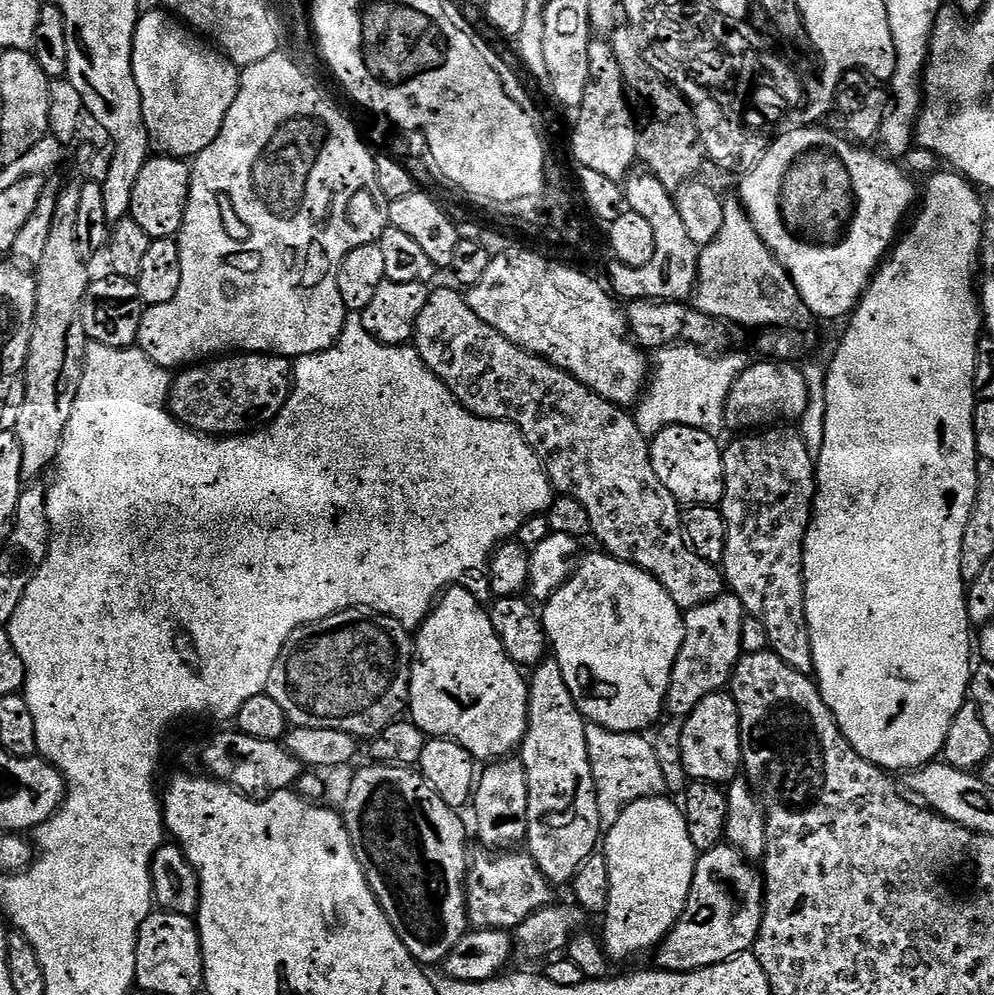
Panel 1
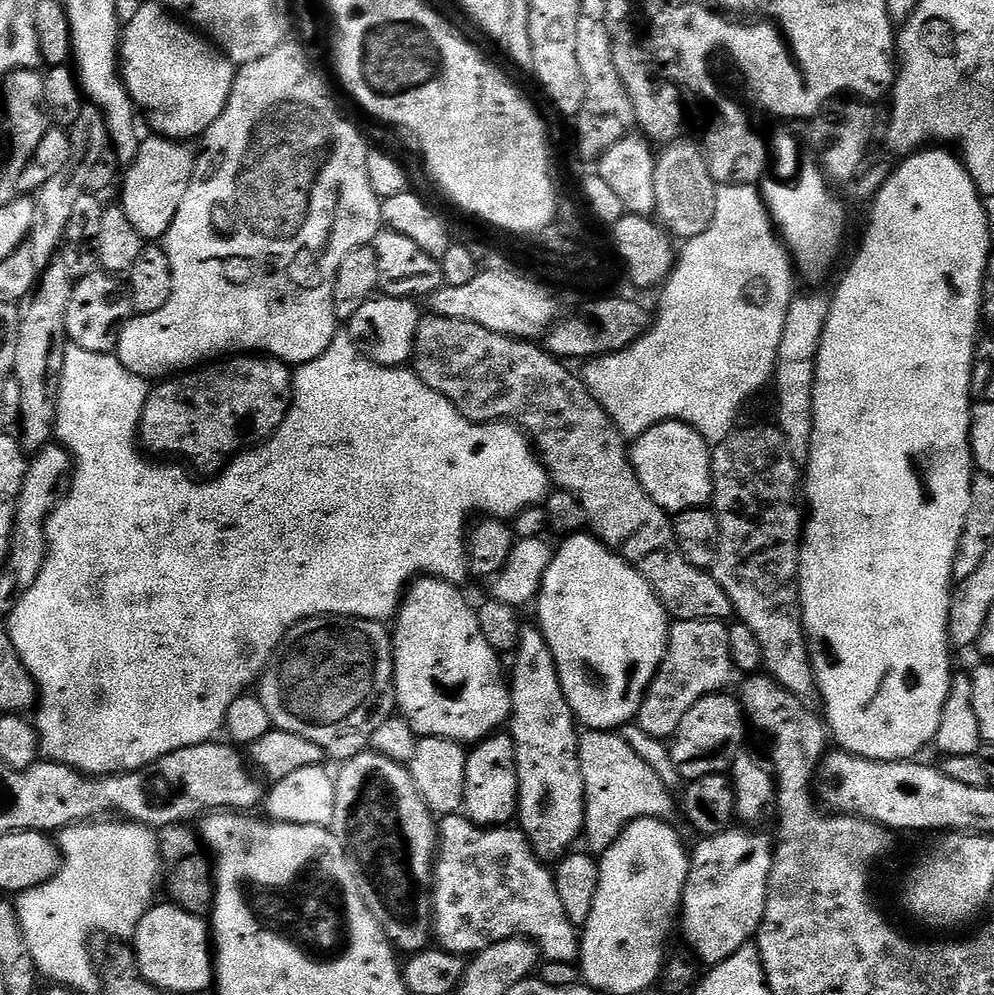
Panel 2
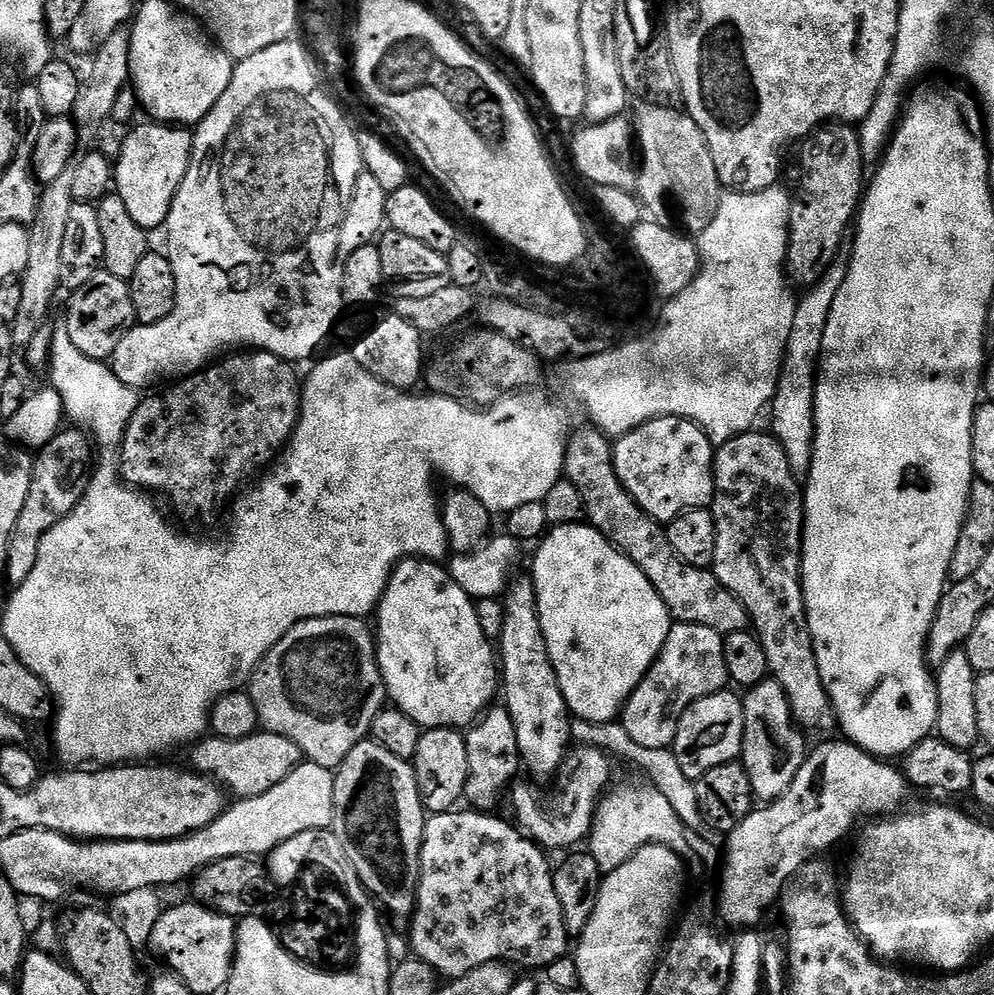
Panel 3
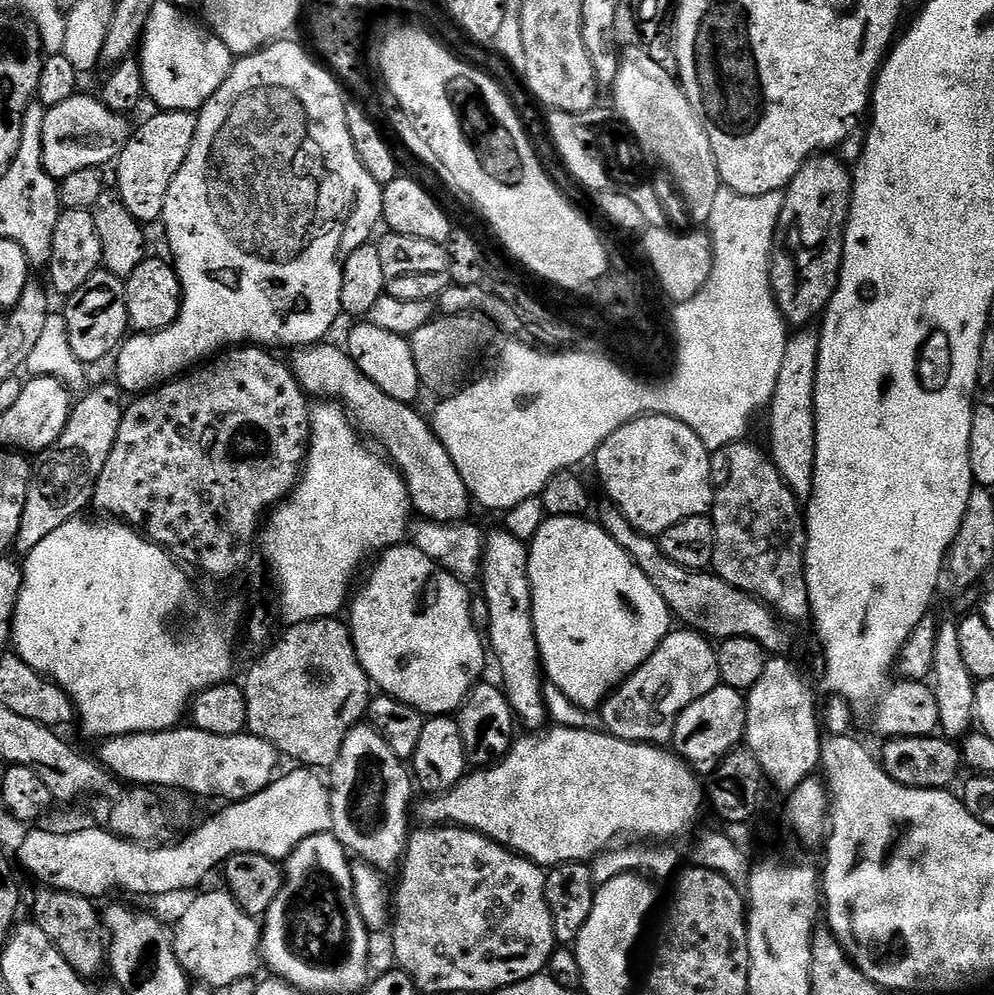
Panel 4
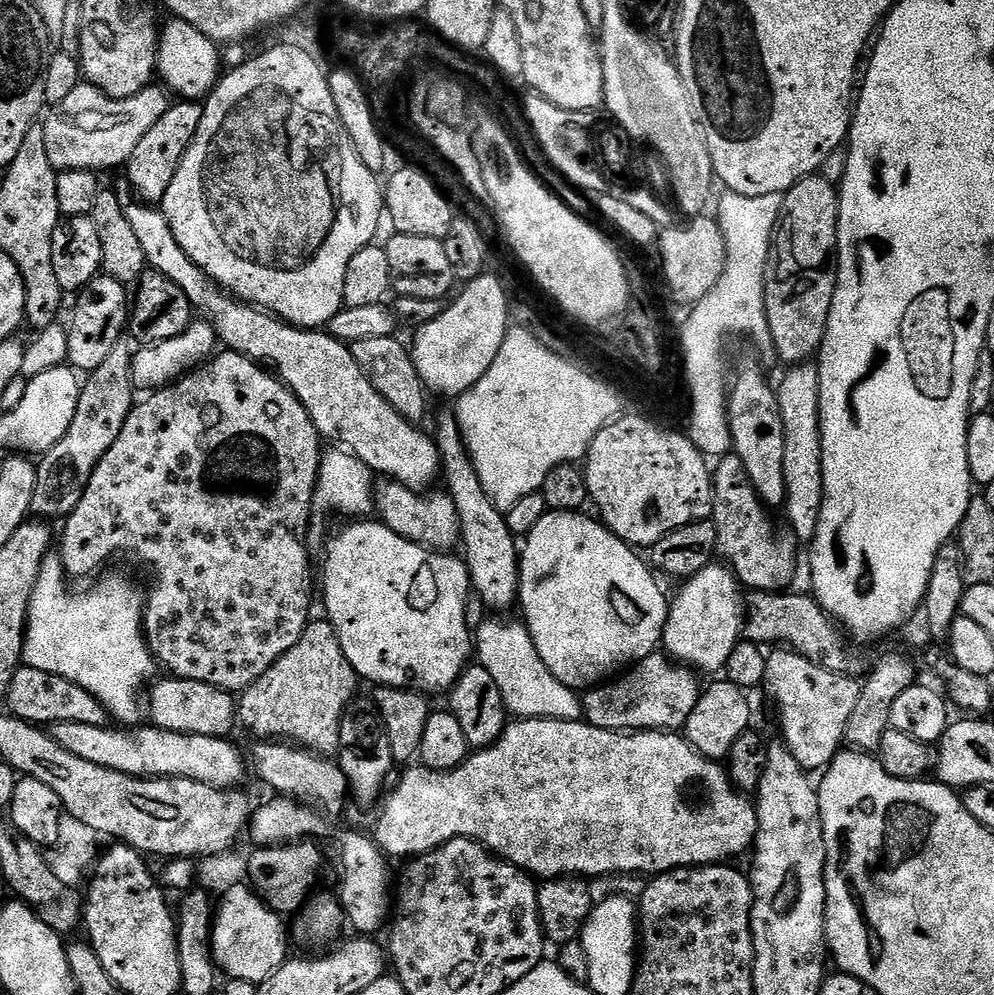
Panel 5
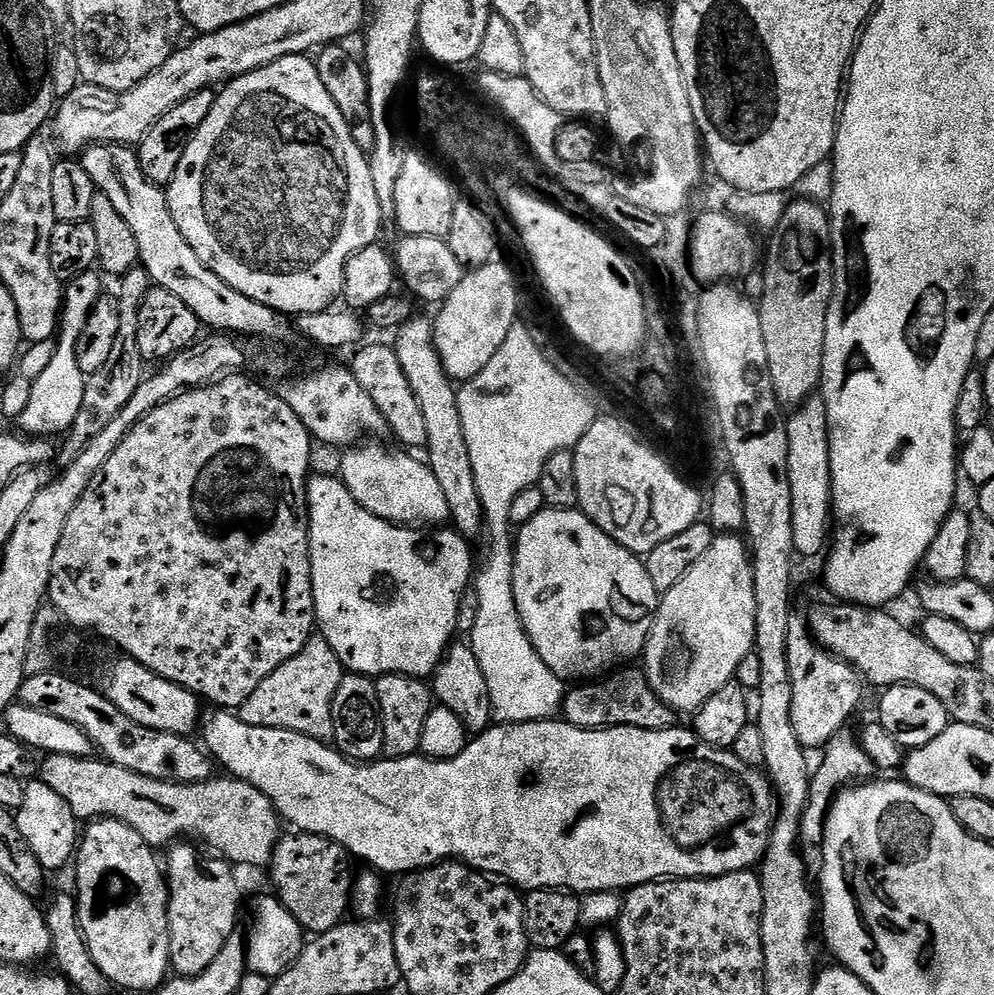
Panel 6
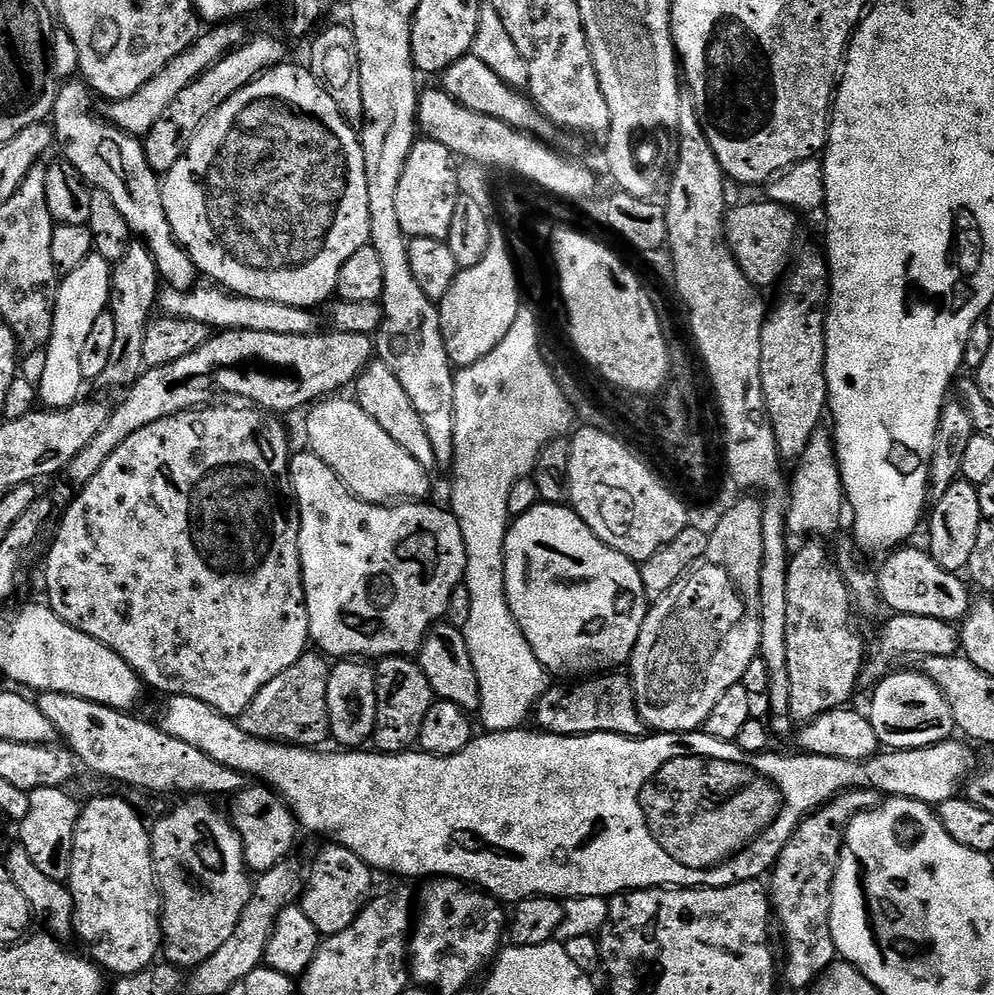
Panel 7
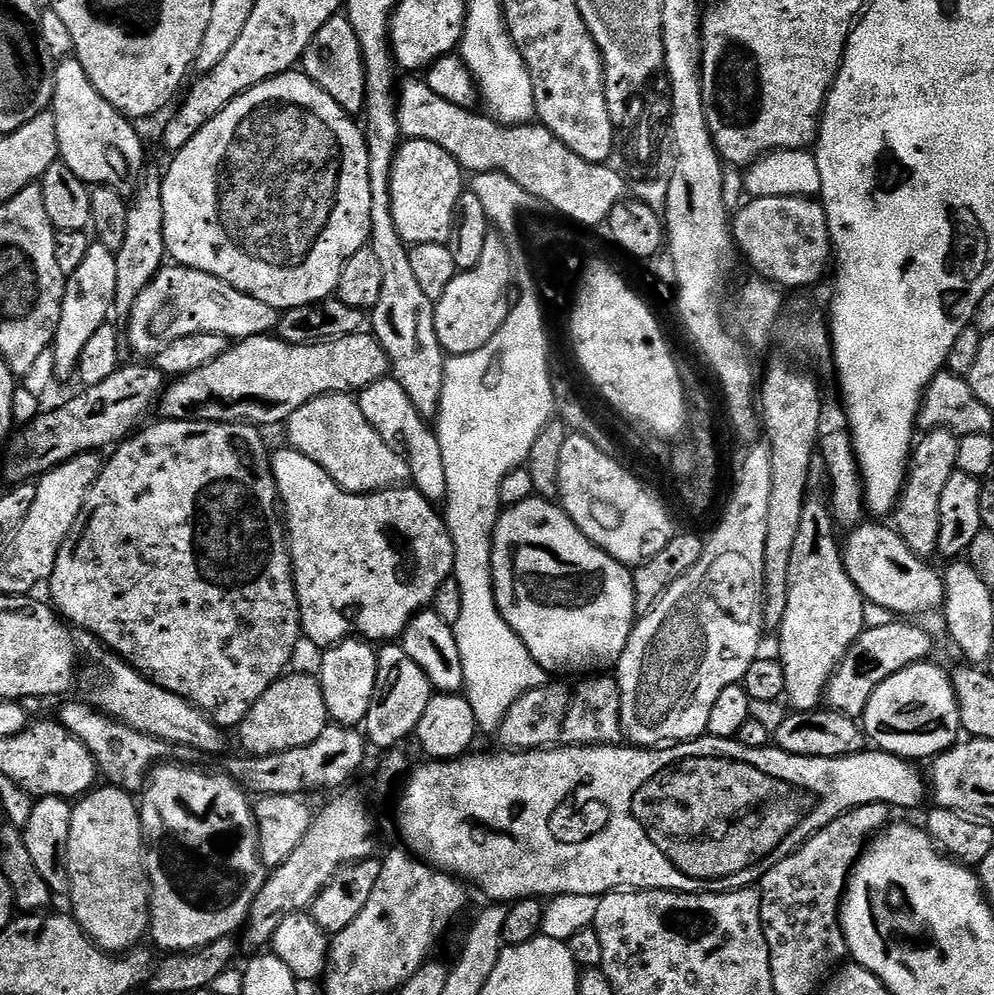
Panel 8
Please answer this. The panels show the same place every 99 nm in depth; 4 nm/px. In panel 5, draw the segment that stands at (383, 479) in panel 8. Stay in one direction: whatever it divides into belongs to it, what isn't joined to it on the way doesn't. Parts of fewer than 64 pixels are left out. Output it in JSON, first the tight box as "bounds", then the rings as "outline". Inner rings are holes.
{"bounds":[374,482,460,553],"outline":[[[384,482],[381,488],[379,485],[375,489],[374,508],[377,513],[380,511],[379,519],[394,530],[394,534],[434,552],[447,553],[460,544],[458,510],[454,510],[454,502],[446,494],[428,495],[432,494],[421,494],[395,482]]]}

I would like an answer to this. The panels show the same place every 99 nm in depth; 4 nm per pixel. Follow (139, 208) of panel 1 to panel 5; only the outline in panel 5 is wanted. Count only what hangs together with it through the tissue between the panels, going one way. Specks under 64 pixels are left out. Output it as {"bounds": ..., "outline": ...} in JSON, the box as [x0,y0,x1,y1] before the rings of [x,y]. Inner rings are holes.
{"bounds":[126,103,203,206],"outline":[[[176,103],[168,107],[166,114],[162,114],[162,118],[158,118],[158,122],[150,126],[150,130],[146,130],[146,138],[138,142],[138,147],[135,148],[134,154],[126,165],[128,180],[132,183],[131,191],[149,206],[159,205],[163,201],[166,190],[170,190],[170,182],[174,182],[174,174],[178,174],[178,166],[202,122],[203,103]]]}

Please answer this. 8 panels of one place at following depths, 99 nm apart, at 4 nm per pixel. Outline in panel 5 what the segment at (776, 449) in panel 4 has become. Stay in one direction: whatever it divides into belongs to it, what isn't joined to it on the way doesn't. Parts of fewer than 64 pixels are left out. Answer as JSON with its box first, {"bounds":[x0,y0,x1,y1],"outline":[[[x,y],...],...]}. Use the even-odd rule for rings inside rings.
{"bounds":[776,362,824,544],"outline":[[[812,362],[793,365],[786,371],[788,371],[786,376],[776,388],[786,439],[787,498],[784,511],[786,510],[788,514],[793,536],[799,543],[808,544],[817,532],[824,497],[824,479],[821,478],[820,371]]]}

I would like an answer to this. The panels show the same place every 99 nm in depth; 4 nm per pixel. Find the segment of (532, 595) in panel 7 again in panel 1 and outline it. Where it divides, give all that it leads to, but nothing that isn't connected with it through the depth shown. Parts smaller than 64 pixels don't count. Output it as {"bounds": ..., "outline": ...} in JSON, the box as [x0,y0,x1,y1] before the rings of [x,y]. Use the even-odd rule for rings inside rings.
{"bounds":[543,551,684,734],"outline":[[[595,551],[575,565],[568,581],[543,605],[544,632],[585,721],[601,724],[611,732],[640,734],[665,711],[669,680],[684,637],[682,609],[651,574]]]}

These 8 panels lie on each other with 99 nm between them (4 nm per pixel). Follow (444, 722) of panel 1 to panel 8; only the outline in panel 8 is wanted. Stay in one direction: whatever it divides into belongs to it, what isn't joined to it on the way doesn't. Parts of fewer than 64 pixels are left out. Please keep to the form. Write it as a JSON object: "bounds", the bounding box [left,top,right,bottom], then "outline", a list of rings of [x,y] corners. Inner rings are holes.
{"bounds":[270,446,454,650],"outline":[[[283,446],[271,453],[270,463],[272,474],[276,479],[276,489],[280,492],[280,502],[282,505],[282,516],[286,521],[286,535],[288,538],[288,549],[292,551],[292,574],[296,577],[296,597],[300,603],[300,627],[303,635],[308,636],[320,647],[320,650],[327,650],[334,644],[339,644],[342,640],[347,640],[355,633],[357,637],[369,642],[392,642],[403,637],[408,623],[420,612],[425,611],[436,597],[438,586],[446,582],[453,575],[454,566],[454,542],[450,538],[448,528],[444,525],[443,515],[438,511],[437,505],[425,498],[414,487],[397,486],[394,488],[384,488],[380,492],[347,492],[345,488],[340,488],[318,462],[310,462],[306,454],[302,454],[297,448]]]}

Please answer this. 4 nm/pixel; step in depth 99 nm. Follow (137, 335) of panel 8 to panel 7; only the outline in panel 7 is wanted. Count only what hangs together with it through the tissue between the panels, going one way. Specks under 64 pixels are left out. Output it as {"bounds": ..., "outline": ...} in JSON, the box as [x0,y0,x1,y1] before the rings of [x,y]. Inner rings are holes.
{"bounds":[158,286,317,336],"outline":[[[197,286],[187,292],[175,290],[161,291],[158,297],[158,308],[165,316],[176,316],[180,320],[193,320],[207,324],[212,330],[258,330],[266,334],[294,334],[311,336],[317,331],[316,312],[286,306],[286,302],[266,302],[245,296],[235,295],[219,286]]]}

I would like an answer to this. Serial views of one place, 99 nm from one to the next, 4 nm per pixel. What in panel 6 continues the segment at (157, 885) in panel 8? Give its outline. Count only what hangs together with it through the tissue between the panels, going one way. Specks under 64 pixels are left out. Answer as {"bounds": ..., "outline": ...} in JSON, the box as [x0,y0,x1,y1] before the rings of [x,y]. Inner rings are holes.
{"bounds":[166,842,240,976],"outline":[[[176,842],[167,849],[166,879],[168,881],[168,933],[170,934],[170,968],[176,976],[198,976],[218,958],[218,950],[226,946],[226,938],[237,931],[236,915],[240,912],[240,884],[233,865],[215,855],[203,856],[192,842]]]}

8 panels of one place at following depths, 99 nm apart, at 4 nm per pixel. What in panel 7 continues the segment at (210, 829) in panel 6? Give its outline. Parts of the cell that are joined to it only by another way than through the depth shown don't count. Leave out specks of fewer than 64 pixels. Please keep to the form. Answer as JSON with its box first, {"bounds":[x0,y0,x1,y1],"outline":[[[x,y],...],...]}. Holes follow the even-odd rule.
{"bounds":[230,786,298,874],"outline":[[[248,786],[244,791],[236,793],[231,801],[230,819],[244,843],[244,860],[253,873],[259,874],[278,866],[278,862],[293,855],[292,847],[296,844],[298,825],[287,804],[271,788],[256,787],[260,788]]]}

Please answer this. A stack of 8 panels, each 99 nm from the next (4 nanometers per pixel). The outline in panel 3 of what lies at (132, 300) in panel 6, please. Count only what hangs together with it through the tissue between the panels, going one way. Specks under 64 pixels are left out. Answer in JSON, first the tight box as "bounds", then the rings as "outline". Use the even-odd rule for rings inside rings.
{"bounds":[6,426,94,586],"outline":[[[68,426],[57,432],[45,448],[35,453],[30,494],[26,494],[26,506],[22,506],[22,514],[18,514],[18,522],[14,526],[8,547],[6,575],[12,586],[24,584],[26,578],[34,574],[42,538],[50,529],[58,526],[58,522],[62,522],[62,518],[66,518],[66,514],[70,514],[74,506],[78,506],[82,494],[86,494],[94,471],[92,452],[94,453],[94,444],[89,433],[79,427]]]}

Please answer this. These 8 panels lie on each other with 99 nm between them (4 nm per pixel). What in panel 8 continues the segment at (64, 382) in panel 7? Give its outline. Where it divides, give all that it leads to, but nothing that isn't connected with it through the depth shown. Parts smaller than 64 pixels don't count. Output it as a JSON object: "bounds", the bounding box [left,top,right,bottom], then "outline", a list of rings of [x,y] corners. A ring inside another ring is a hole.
{"bounds":[50,242,116,377],"outline":[[[99,242],[89,243],[82,264],[78,266],[78,270],[74,270],[72,276],[67,277],[64,286],[60,320],[56,323],[54,347],[50,352],[57,377],[71,377],[75,373],[82,346],[86,346],[86,342],[90,342],[90,334],[94,334],[94,330],[98,330],[98,326],[102,326],[109,319],[108,311],[113,311],[115,298],[116,253]]]}

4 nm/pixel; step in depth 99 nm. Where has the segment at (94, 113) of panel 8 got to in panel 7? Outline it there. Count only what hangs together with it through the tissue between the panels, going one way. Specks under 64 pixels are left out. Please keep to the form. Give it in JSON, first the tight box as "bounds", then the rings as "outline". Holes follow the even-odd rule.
{"bounds":[51,82,197,292],"outline":[[[64,82],[59,85],[56,105],[52,108],[51,119],[54,121],[55,143],[58,148],[60,144],[61,150],[64,151],[61,152],[63,159],[72,164],[74,170],[78,170],[81,178],[92,188],[106,190],[106,194],[110,194],[114,206],[118,206],[122,218],[126,218],[133,237],[139,238],[150,250],[150,254],[160,271],[161,281],[169,289],[187,292],[197,287],[196,264],[188,256],[188,251],[176,241],[176,235],[170,226],[170,218],[166,218],[166,206],[162,202],[161,177],[152,169],[150,162],[146,162],[143,143],[137,137],[131,136],[129,132],[124,132],[120,128],[115,128],[113,124],[109,124],[107,119],[101,118],[99,115],[97,115],[98,117],[92,116],[91,99],[93,100],[93,97],[83,83]]]}

